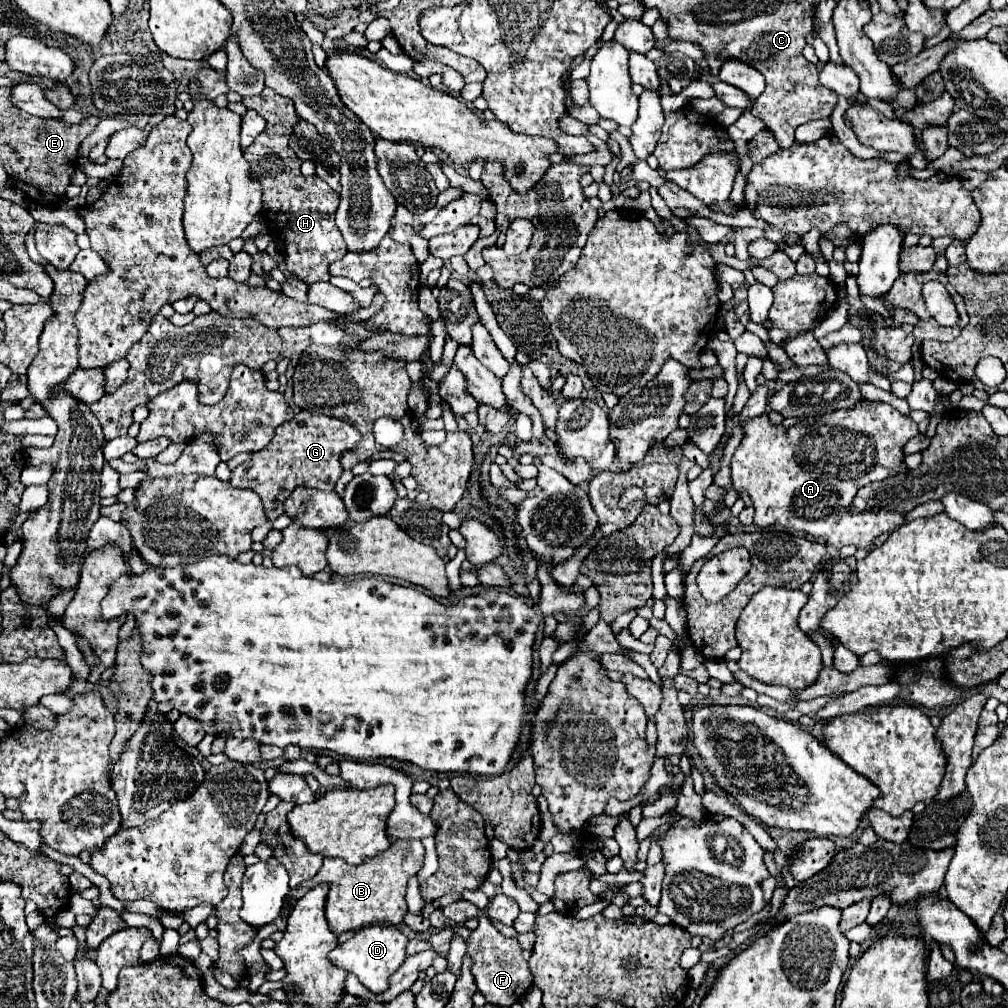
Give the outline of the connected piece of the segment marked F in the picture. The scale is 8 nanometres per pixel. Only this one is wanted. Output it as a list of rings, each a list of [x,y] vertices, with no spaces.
[[[480,916],[478,922],[480,922],[478,928],[466,940],[468,954],[474,960],[472,970],[474,970],[476,986],[486,996],[488,1002],[498,1006],[512,1006],[532,986],[532,974],[528,970],[526,960],[522,958],[522,948],[516,938],[505,937],[496,930],[490,918]]]

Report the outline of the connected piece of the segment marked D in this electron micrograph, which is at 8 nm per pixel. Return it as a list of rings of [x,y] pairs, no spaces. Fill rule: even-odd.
[[[366,926],[366,928],[360,928],[344,944],[338,944],[328,954],[328,958],[332,960],[334,966],[356,974],[358,980],[370,992],[382,994],[382,990],[386,990],[386,986],[388,986],[390,976],[394,974],[394,970],[398,970],[398,966],[402,966],[402,962],[406,958],[406,944],[408,944],[408,938],[394,926]]]

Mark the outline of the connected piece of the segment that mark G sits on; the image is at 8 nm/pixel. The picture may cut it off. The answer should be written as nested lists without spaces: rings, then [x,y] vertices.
[[[300,410],[290,422],[278,426],[272,442],[266,448],[254,452],[248,462],[232,470],[230,484],[258,492],[266,516],[274,520],[284,514],[284,500],[294,492],[296,486],[304,484],[312,488],[332,490],[342,474],[340,454],[348,448],[354,448],[358,440],[360,432],[352,428],[346,420]]]

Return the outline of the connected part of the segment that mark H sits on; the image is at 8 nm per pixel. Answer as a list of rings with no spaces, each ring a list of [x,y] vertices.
[[[266,86],[262,94],[244,97],[242,103],[247,109],[255,109],[258,114],[262,114],[268,122],[264,132],[248,148],[244,148],[244,158],[250,162],[252,178],[258,178],[262,186],[262,202],[266,208],[264,216],[268,220],[270,232],[280,242],[278,250],[284,256],[284,268],[306,284],[328,280],[330,262],[340,260],[348,252],[346,242],[334,224],[340,196],[316,174],[304,176],[300,172],[300,158],[290,150],[290,134],[294,132],[294,124],[298,124],[300,118],[290,98],[282,98]]]

